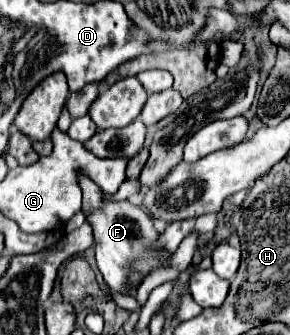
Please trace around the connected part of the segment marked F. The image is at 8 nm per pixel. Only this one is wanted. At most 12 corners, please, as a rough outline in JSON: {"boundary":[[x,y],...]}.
{"boundary":[[79,172],[81,212],[93,228],[95,258],[111,290],[127,274],[147,276],[169,260],[149,246],[159,232],[131,202],[103,200]]}

